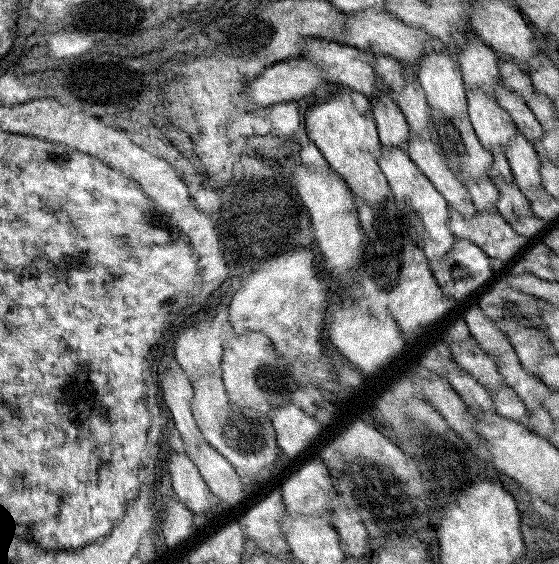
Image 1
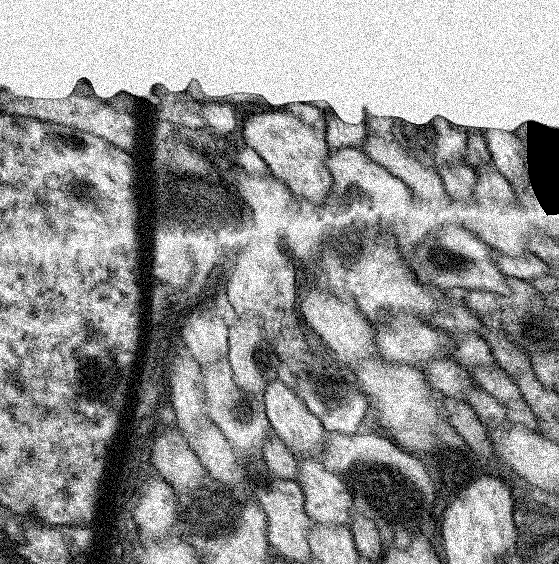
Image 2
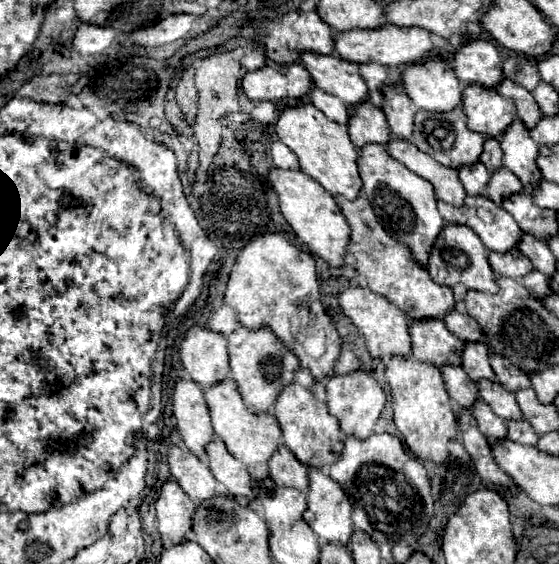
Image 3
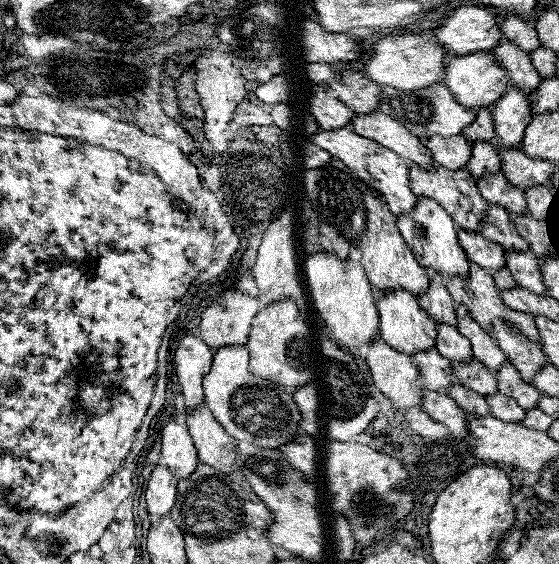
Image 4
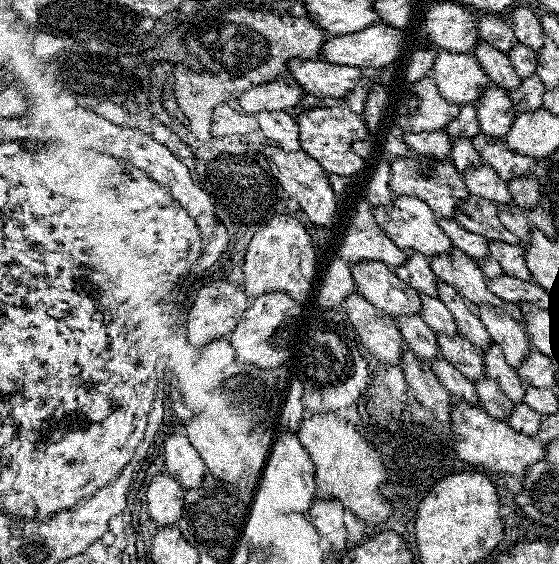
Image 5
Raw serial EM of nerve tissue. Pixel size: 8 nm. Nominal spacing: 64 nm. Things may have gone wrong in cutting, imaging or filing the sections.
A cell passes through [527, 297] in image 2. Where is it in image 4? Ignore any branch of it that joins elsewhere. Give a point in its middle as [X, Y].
[480, 296]

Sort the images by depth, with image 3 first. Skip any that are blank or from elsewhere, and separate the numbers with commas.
3, 2, 1, 4, 5

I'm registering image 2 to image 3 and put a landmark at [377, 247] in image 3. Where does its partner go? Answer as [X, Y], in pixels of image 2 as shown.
[354, 252]

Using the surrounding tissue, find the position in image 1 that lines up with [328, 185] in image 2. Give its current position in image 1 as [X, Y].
[386, 195]

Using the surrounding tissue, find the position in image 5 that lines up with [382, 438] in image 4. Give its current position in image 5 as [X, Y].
[371, 415]

